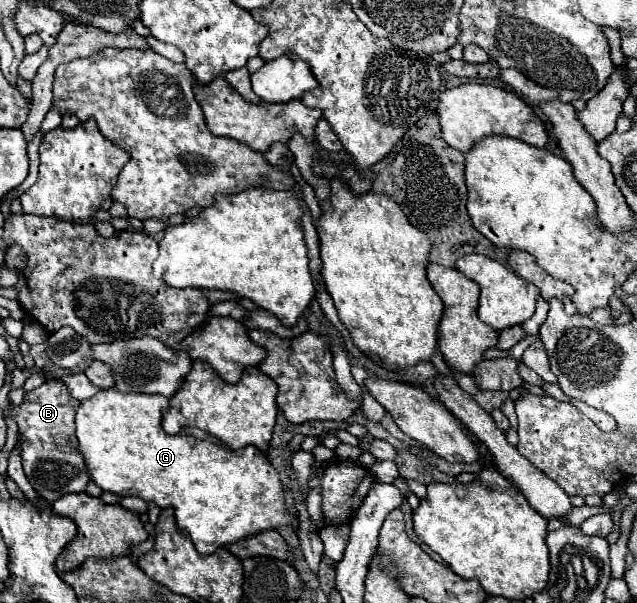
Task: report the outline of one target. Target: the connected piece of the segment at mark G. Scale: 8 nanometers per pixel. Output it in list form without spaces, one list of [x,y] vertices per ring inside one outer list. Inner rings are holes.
[[[115,387],[99,389],[97,395],[81,403],[77,409],[79,453],[83,455],[89,477],[97,487],[121,497],[133,495],[141,497],[143,501],[153,501],[161,509],[173,507],[179,529],[189,533],[195,549],[201,555],[209,555],[231,541],[239,541],[239,537],[247,537],[245,533],[259,533],[259,529],[275,529],[297,521],[285,509],[283,487],[277,471],[259,449],[243,447],[233,451],[207,439],[167,435],[161,427],[163,411],[167,407],[169,399],[163,395],[121,393]]]

